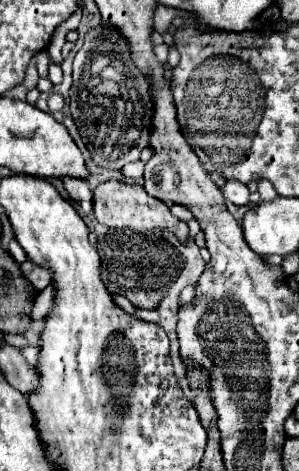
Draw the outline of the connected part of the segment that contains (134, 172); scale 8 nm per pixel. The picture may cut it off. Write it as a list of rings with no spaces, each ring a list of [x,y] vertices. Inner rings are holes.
[[[131,162],[122,168],[122,173],[129,179],[140,181],[143,178],[143,162]]]

